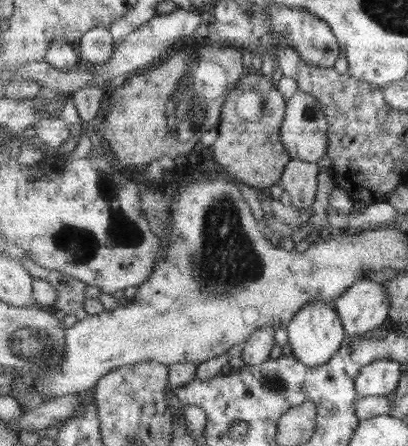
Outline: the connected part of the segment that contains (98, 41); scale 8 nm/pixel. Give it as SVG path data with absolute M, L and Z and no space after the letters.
M101 27L90 30L77 47L81 61L87 63L107 62L115 52L111 31Z

